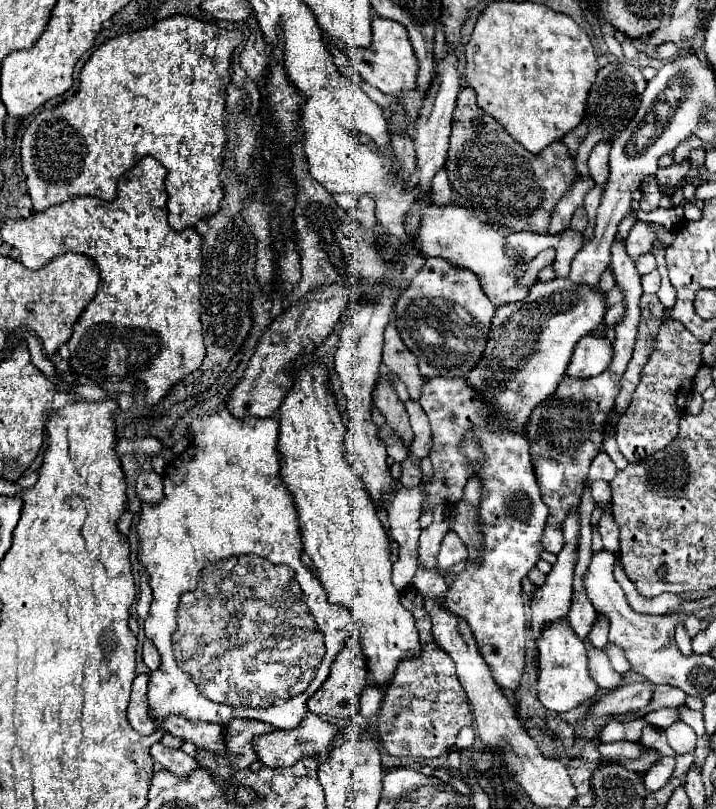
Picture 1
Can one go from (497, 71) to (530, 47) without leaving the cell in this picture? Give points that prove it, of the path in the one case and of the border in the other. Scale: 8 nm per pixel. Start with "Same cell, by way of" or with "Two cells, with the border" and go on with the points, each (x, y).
Same cell, by way of (494, 68)

